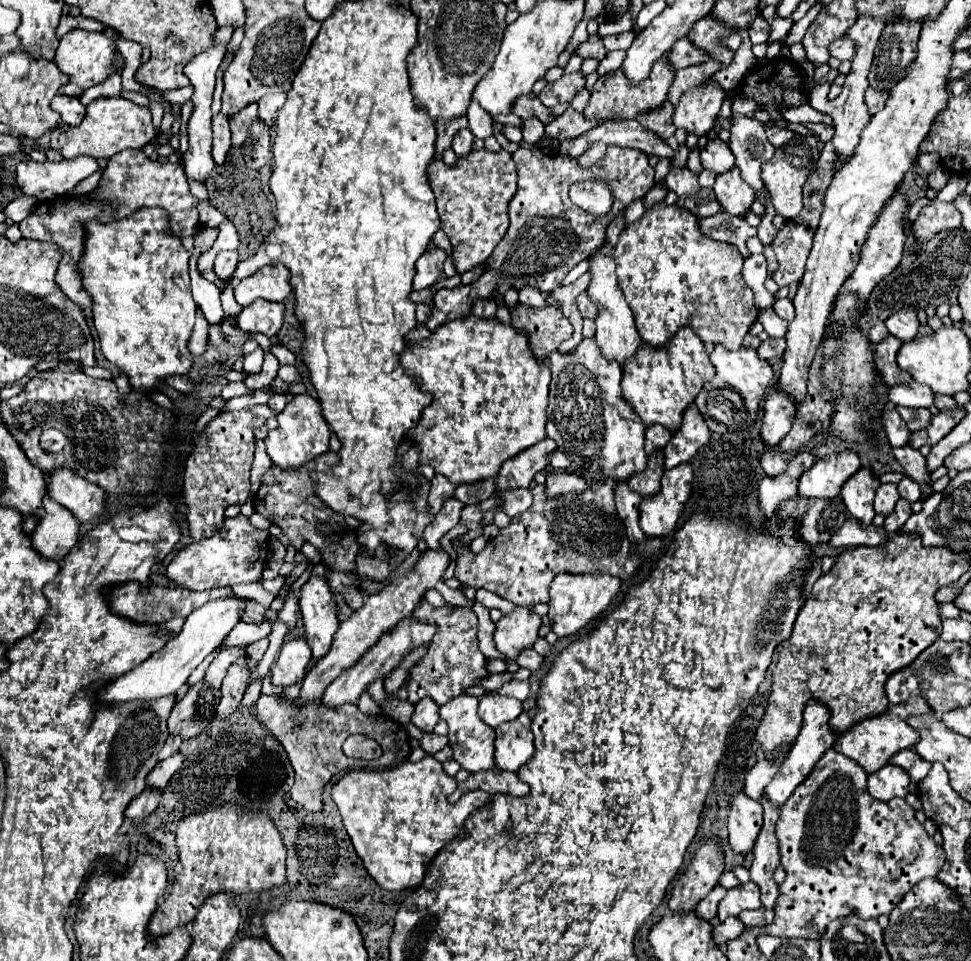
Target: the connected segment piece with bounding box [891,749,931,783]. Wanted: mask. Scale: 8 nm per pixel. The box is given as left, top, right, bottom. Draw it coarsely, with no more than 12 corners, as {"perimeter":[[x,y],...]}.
{"perimeter":[[913,749],[895,753],[891,763],[903,767],[919,783],[931,763]]}

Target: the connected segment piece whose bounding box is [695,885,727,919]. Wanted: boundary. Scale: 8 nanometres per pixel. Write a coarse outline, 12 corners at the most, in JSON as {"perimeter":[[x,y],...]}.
{"perimeter":[[715,887],[695,911],[703,919],[717,915],[719,901],[727,895],[725,887]]}

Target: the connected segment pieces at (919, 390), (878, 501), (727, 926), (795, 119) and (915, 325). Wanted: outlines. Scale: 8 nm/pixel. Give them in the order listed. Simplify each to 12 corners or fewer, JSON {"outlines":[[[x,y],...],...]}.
{"outlines":[[[911,381],[889,391],[893,405],[931,407],[931,387]],[[879,485],[875,511],[889,515],[899,501],[897,485]],[[739,917],[719,923],[713,929],[713,939],[723,945],[743,933]],[[809,103],[783,107],[783,119],[792,123],[833,125],[829,115],[815,111]],[[897,311],[885,321],[891,335],[911,341],[919,333],[917,311]]]}

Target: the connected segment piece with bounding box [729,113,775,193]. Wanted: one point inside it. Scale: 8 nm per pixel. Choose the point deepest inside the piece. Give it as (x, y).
(749, 144)

